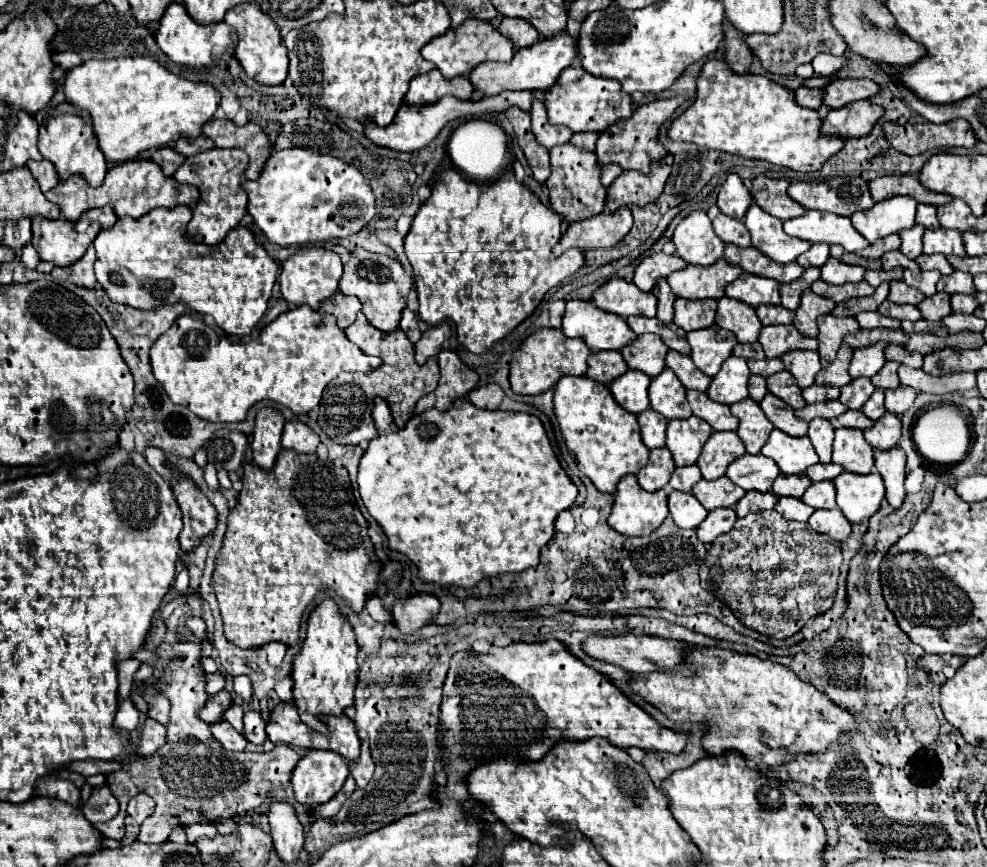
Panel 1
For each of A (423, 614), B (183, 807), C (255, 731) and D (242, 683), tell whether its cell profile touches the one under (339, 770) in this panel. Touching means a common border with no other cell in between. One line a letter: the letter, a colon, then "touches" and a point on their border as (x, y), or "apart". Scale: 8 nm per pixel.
A: apart
B: touches (293, 770)
C: apart
D: apart

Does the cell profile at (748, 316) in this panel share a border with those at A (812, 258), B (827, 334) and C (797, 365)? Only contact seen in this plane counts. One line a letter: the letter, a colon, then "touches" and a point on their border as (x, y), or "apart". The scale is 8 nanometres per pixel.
A: apart
B: apart
C: apart

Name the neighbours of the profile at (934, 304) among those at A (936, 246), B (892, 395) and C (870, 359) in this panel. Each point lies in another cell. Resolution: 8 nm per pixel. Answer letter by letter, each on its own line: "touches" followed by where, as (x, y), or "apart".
A: apart
B: apart
C: apart

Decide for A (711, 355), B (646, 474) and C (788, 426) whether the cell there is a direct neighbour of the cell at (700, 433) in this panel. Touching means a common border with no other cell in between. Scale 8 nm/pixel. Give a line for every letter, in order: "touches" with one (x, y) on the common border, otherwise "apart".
A: apart
B: touches (671, 455)
C: apart

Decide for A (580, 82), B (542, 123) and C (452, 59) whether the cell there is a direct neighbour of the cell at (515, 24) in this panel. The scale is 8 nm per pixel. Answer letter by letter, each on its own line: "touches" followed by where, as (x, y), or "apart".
A: apart
B: apart
C: touches (508, 38)

